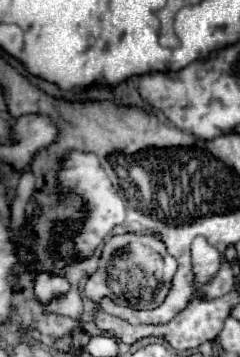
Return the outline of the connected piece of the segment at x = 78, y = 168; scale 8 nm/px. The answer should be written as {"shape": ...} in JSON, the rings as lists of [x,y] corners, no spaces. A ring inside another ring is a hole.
{"shape":[[[68,153],[68,159],[64,163],[64,169],[60,171],[60,181],[64,185],[64,189],[70,189],[70,191],[76,191],[80,193],[84,199],[86,199],[86,207],[90,211],[86,223],[82,225],[78,237],[74,239],[76,243],[76,253],[80,257],[90,257],[96,249],[96,245],[100,241],[106,239],[106,235],[124,221],[126,217],[126,205],[124,201],[120,199],[116,187],[112,185],[112,181],[108,179],[108,175],[104,173],[98,157],[94,153]]]}

